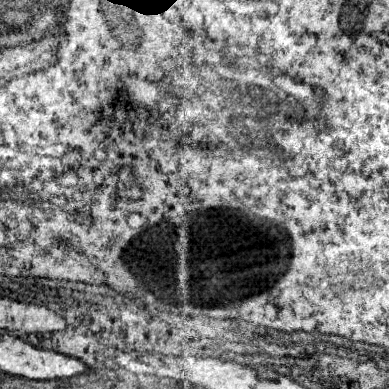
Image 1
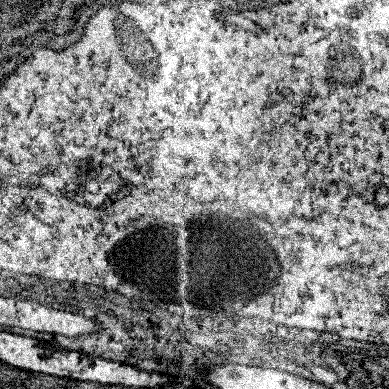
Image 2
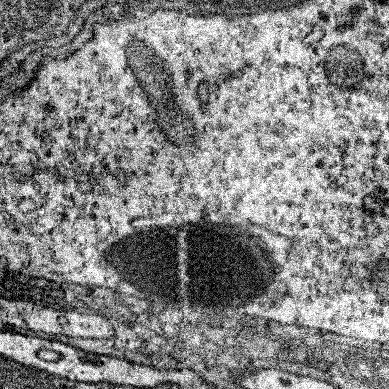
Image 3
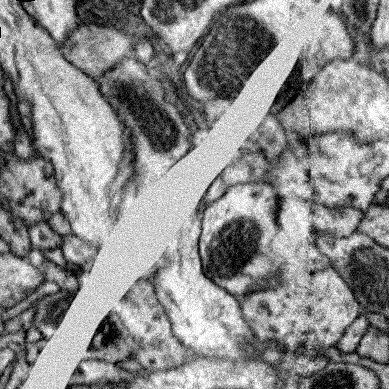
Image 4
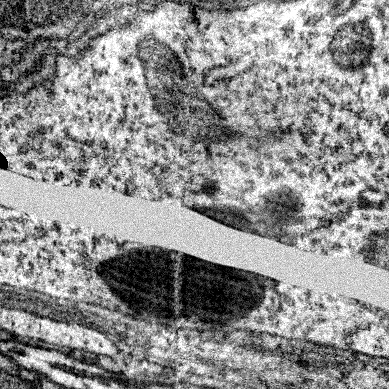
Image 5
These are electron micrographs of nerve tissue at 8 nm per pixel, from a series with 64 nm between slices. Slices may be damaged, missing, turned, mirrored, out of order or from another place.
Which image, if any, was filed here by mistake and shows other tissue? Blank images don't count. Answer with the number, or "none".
4

